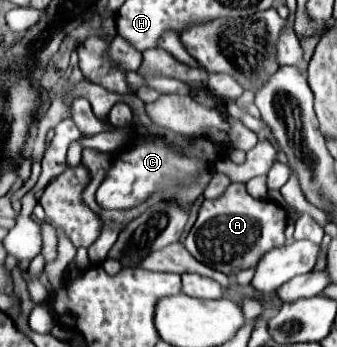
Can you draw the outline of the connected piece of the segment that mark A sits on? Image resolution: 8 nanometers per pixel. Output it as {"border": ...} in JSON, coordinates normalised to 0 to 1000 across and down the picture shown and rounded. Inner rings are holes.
{"border":[[[682,530],[647,576],[605,576],[546,709],[599,761],[688,795],[712,778],[748,772],[807,715],[843,709],[843,657],[855,611],[813,576],[766,576],[730,553],[724,530]]]}

